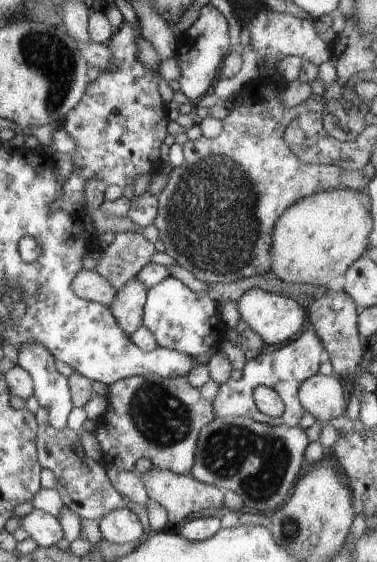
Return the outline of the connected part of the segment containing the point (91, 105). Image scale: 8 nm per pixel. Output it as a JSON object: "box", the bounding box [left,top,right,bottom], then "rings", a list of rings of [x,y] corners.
{"box":[59,22,170,190],"rings":[[[126,22],[115,31],[107,43],[114,57],[110,69],[101,71],[100,77],[86,87],[82,100],[64,117],[59,127],[70,137],[74,137],[74,141],[78,143],[78,149],[71,154],[73,169],[77,169],[80,177],[85,180],[96,177],[104,181],[104,185],[118,185],[122,190],[124,187],[134,186],[134,180],[141,175],[153,174],[159,169],[161,164],[159,149],[168,135],[167,126],[170,121],[167,116],[167,105],[158,91],[160,66],[146,67],[138,59],[138,33],[140,29]]]}

